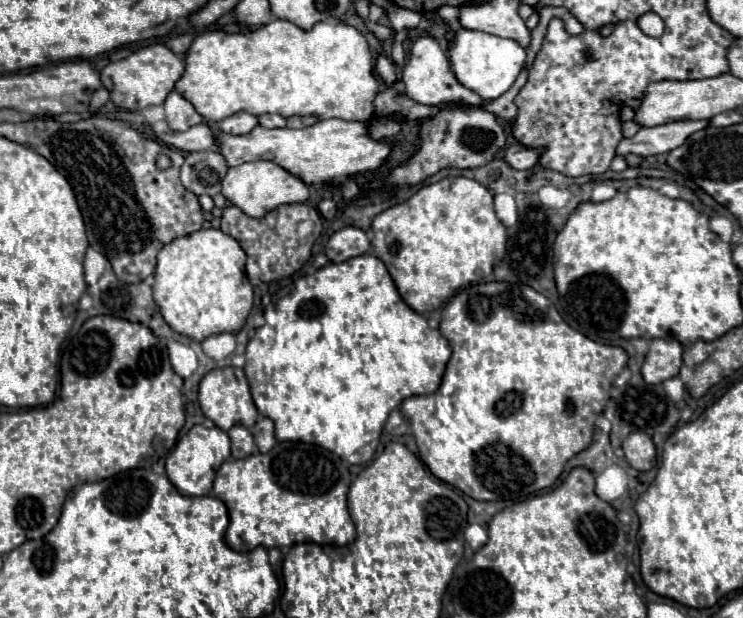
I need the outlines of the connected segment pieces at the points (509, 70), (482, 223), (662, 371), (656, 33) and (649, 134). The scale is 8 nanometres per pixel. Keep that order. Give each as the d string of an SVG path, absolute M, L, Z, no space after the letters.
M445 5L437 11L438 16L447 21L449 27L455 32L454 46L450 48L452 72L462 86L474 90L482 98L494 100L494 98L502 96L514 84L518 74L522 72L524 60L526 60L526 50L514 40L492 36L486 32L466 30L459 24L455 16L458 15L459 10L460 7Z
M448 176L448 178L444 178L444 180L436 182L436 184L422 186L422 188L420 188L412 198L408 198L406 202L400 202L400 204L396 204L396 206L380 212L380 214L374 218L374 222L372 222L372 232L374 232L372 252L386 264L386 268L388 268L388 272L390 272L390 276L392 276L392 280L394 280L400 296L402 296L402 300L404 300L412 310L416 310L416 312L436 310L436 308L440 308L442 304L446 304L446 300L452 298L460 288L464 288L464 286L468 286L468 284L472 284L472 282L478 282L478 280L482 280L484 276L488 276L496 264L504 258L504 254L506 254L506 240L508 240L508 238L506 238L506 226L504 226L504 224L498 220L498 216L496 216L492 192L490 192L486 186L482 186L480 182L476 182L476 180L472 180L472 178L466 178L466 176Z
M652 340L646 354L642 376L648 384L660 384L678 376L682 366L682 344L678 340Z
M653 12L641 15L637 24L645 34L652 37L660 37L664 33L664 21Z
M682 120L682 122L668 122L652 128L640 128L636 136L624 138L616 154L624 156L628 152L638 154L638 156L656 156L656 154L666 154L678 144L684 144L686 138L698 130L704 130L710 126L710 120Z

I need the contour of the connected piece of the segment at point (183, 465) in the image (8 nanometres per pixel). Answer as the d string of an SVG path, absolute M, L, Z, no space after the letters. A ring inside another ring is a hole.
M192 426L166 458L166 476L184 496L206 496L212 492L216 470L230 458L230 438L220 428Z

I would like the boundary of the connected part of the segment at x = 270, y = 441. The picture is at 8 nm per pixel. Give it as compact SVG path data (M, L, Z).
M260 418L252 428L250 428L256 446L260 452L268 452L274 444L276 444L276 436L274 436L274 422L270 418Z

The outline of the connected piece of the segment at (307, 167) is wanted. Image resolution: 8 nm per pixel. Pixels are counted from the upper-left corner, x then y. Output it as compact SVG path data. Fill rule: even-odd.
M340 118L320 120L314 126L292 130L292 128L264 128L258 126L246 136L234 136L216 132L216 148L224 156L228 166L238 166L250 160L270 160L290 174L306 180L310 186L322 186L358 172L376 170L388 156L390 146L368 138L368 126L362 122L346 122Z

